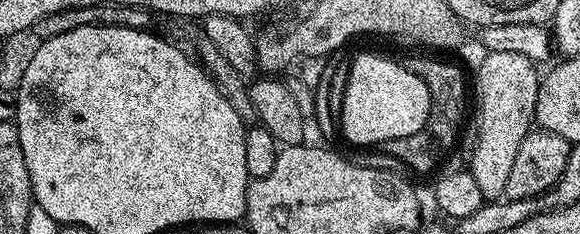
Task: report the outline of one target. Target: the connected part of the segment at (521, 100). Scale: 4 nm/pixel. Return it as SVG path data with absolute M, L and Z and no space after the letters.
M488 52L485 59L477 66L477 79L472 79L471 86L477 89L477 143L473 146L473 155L469 158L467 169L479 184L479 192L483 192L486 200L505 198L507 179L511 177L511 167L515 165L515 156L519 153L519 144L529 131L534 129L537 116L537 101L542 75L537 74L538 63L527 60L527 56L519 56L516 52Z

